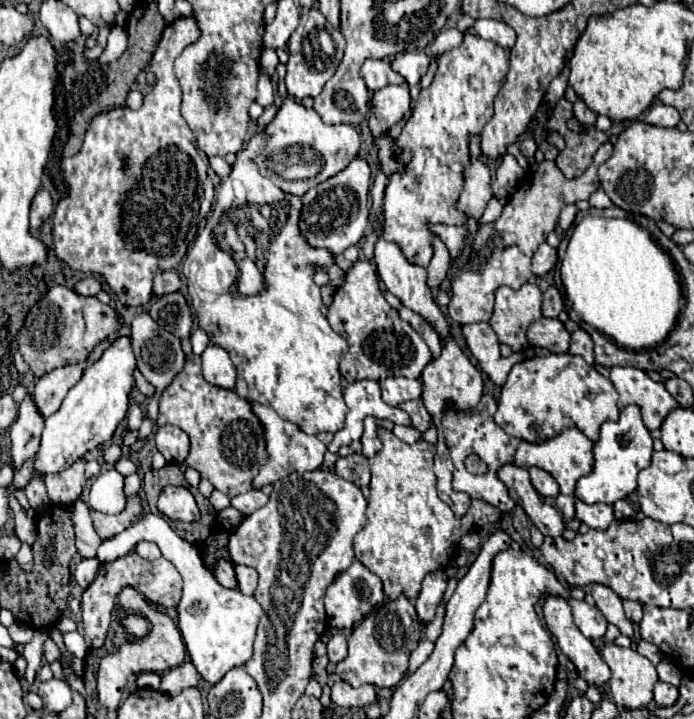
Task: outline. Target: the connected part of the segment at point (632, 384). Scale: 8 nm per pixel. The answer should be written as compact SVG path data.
M615 366L609 378L619 394L619 410L629 404L639 406L643 424L649 430L657 430L665 416L677 408L675 398L665 390L663 382L653 382L643 370Z

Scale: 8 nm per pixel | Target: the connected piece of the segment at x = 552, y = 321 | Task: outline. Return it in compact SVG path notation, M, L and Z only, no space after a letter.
M541 318L527 328L527 340L531 346L547 348L549 352L567 352L569 332L557 318Z

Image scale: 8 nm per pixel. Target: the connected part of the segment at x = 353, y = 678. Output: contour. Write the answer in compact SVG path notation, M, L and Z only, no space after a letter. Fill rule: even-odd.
M401 594L397 600L389 600L381 606L377 606L351 634L349 638L349 654L345 660L341 660L337 664L337 674L341 676L341 680L349 682L353 688L357 686L363 686L363 684L373 684L377 688L393 688L397 686L405 674L407 674L407 668L409 668L409 656L411 652L417 648L419 644L419 636L421 636L421 622L417 618L417 612L415 612L415 606ZM385 664L391 664L391 670L385 670Z

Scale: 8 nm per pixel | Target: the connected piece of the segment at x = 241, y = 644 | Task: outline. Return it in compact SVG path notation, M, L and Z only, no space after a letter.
M145 514L141 520L137 520L131 528L123 530L119 536L113 536L111 540L103 540L103 544L97 550L97 560L111 562L121 556L127 556L141 540L155 542L161 554L169 562L173 562L173 566L179 570L183 578L183 596L177 606L179 630L199 676L209 684L217 684L231 668L243 666L251 658L255 630L259 618L265 614L263 608L253 596L245 596L237 588L233 590L223 588L215 580L213 572L203 564L199 556L199 548L179 538L169 528L169 524L157 514Z

